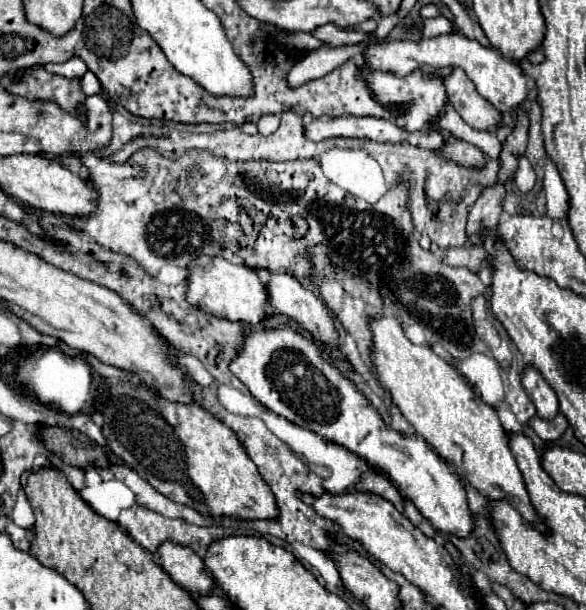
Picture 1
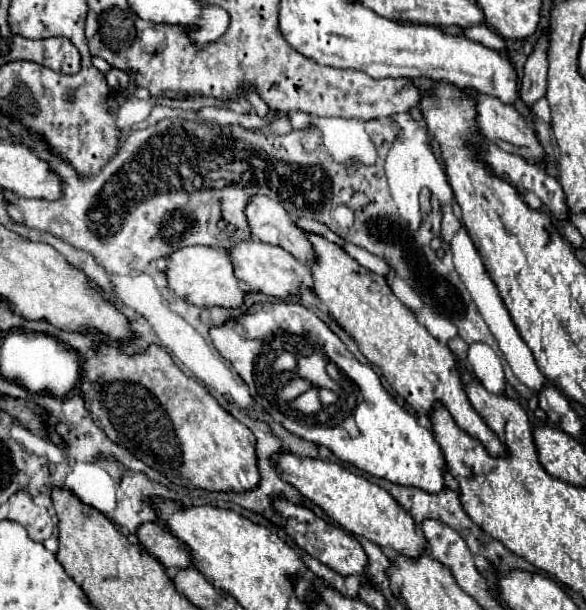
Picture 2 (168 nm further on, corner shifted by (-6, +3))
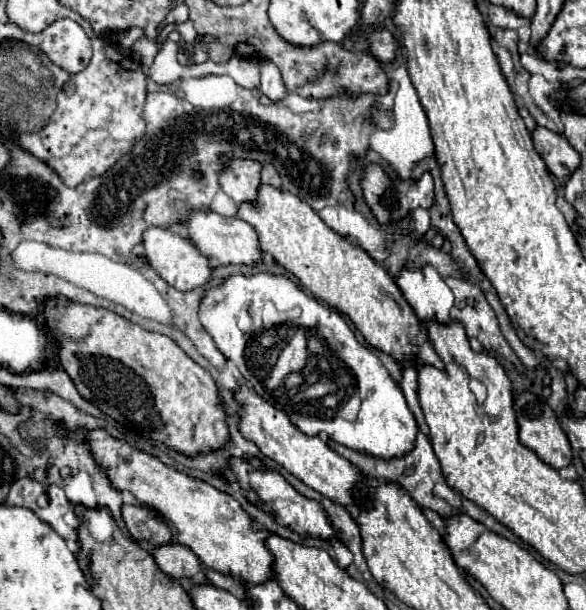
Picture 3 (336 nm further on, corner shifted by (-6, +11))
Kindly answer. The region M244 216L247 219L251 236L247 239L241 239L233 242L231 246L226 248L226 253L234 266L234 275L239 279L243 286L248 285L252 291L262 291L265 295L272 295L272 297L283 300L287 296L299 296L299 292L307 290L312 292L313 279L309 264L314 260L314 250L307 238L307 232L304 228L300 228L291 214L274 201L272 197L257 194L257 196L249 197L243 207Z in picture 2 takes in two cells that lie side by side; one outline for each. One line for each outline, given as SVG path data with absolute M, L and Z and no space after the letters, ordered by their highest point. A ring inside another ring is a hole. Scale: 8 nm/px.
M263 194L249 197L243 213L252 237L282 247L301 263L310 264L314 260L314 250L307 232L272 197Z
M252 236L233 242L226 248L226 253L234 266L234 275L243 286L248 285L252 291L262 291L265 295L283 300L287 296L299 296L299 292L307 290L312 292L313 279L309 264L301 263L288 251L264 243Z

